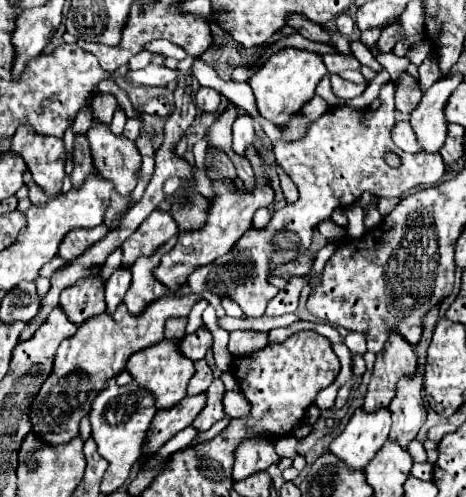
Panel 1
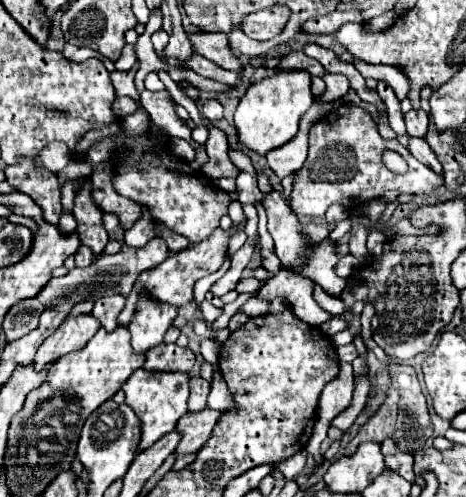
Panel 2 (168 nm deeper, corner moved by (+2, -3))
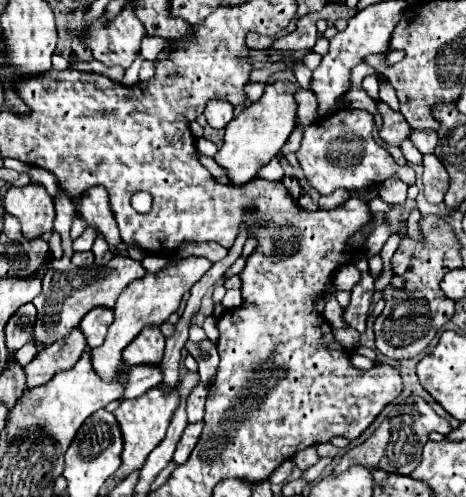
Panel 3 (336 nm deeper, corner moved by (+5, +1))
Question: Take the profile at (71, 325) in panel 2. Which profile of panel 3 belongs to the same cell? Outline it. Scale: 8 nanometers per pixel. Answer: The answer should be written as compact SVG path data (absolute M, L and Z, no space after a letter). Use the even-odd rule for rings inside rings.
M76 328L76 332L72 332L72 336L64 340L64 344L52 344L48 352L40 352L40 356L36 356L30 364L24 366L24 374L28 380L26 386L36 388L48 384L48 380L52 380L54 374L72 368L80 360L84 350L84 334L80 332L80 328Z

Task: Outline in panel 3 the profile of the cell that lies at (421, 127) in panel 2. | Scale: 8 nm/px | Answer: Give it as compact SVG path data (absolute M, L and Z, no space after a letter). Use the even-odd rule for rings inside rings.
M414 130L410 140L422 154L434 154L434 148L436 148L436 142L438 142L438 134L436 132L416 132Z

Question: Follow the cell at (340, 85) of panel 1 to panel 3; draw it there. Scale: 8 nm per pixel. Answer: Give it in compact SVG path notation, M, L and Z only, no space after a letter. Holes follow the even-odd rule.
M366 76L364 82L362 82L362 88L366 90L366 94L374 100L378 100L378 76Z

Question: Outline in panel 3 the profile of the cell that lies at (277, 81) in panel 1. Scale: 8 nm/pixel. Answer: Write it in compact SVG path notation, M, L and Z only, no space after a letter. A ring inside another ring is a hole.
M290 82L268 84L264 96L256 104L250 104L248 108L244 108L240 116L236 116L228 124L224 144L216 152L214 160L220 168L226 170L226 176L232 186L244 186L250 180L254 180L258 170L266 166L272 160L272 156L276 156L280 148L286 144L288 136L294 130L294 118L298 108L294 102L294 92L296 92L296 86Z

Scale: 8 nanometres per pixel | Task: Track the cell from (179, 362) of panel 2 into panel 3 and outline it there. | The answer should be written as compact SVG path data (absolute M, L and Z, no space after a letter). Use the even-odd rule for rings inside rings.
M128 368L128 382L124 386L122 400L138 398L150 388L160 384L160 368Z

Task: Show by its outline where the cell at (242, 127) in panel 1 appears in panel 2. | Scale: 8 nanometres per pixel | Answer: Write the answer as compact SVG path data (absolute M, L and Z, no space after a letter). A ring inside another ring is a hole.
M229 150L231 162L239 168L237 176L237 200L243 204L255 204L263 200L263 192L257 186L257 170L253 168L249 156L241 150Z

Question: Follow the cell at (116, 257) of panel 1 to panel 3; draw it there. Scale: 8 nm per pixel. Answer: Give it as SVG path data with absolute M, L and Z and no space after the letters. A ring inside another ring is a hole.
M29 340L22 348L15 352L15 360L20 365L25 366L34 358L39 350L40 346L34 341Z

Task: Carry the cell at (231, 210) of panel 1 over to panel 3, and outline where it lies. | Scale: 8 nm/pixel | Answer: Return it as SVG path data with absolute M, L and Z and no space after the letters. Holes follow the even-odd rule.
M190 256L190 258L178 260L178 262L170 262L158 274L146 274L144 278L128 284L128 288L124 288L124 292L116 300L114 322L108 328L104 344L98 346L96 350L92 350L92 354L90 354L94 372L104 382L116 380L120 374L120 364L122 364L122 350L142 332L142 328L160 326L162 322L166 322L168 316L178 310L182 296L194 286L194 282L198 282L210 270L210 266L212 266L210 260Z

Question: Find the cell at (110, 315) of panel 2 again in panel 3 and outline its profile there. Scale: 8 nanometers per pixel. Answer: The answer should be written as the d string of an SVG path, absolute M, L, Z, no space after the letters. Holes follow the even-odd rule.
M94 308L84 316L84 320L80 322L80 330L88 342L88 348L98 348L104 342L110 324L112 324L112 310L106 308Z

